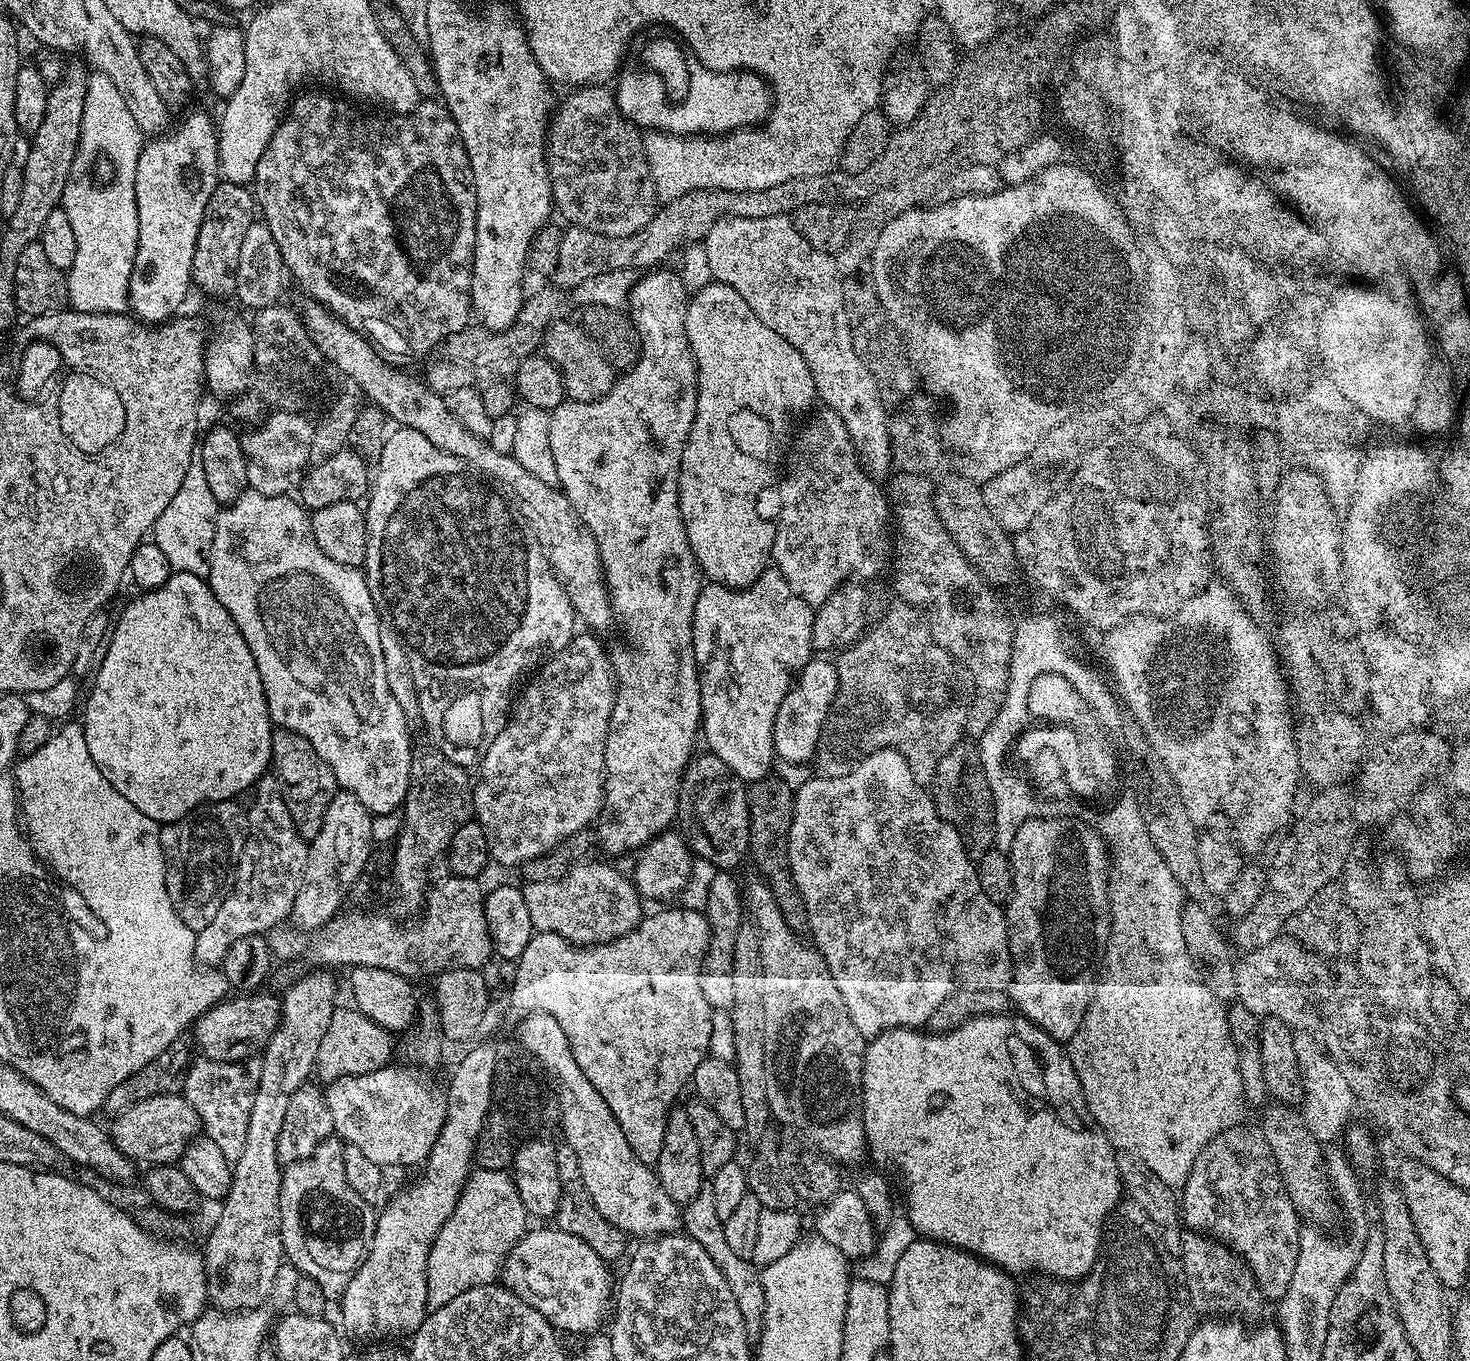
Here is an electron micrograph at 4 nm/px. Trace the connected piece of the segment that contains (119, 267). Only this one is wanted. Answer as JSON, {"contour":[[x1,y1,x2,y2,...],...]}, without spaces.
{"contour":[[96,70,88,77,88,97,82,114,82,130,80,131,80,146,78,160,81,165,92,164,96,155,101,152,112,163,112,181,105,192,84,192,88,184,77,179,74,187,70,186,64,191,62,207,66,218,70,218,70,227,74,230,74,242,77,250,74,262,66,269,68,282,68,304,78,312,124,312,129,307,128,283,134,266,136,253,136,239,138,238,138,222,136,221,136,199,134,198,134,174,136,163,140,157,142,147,142,133,136,125,136,120,130,114,122,94,106,78,104,73]]}

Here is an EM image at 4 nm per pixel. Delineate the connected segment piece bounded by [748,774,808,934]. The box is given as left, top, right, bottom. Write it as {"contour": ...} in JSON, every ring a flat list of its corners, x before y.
{"contour":[[776,774,763,776,748,788,748,809,750,810,750,838,748,839,748,851,750,860,756,863,758,871,764,875,768,883,770,898,778,904,778,910,782,912,782,918,786,918,786,926,790,930,801,934,808,932,808,915,806,906,802,902,802,894,796,889,790,870,790,858,788,847,790,846,790,822,794,818,793,785,779,780]]}

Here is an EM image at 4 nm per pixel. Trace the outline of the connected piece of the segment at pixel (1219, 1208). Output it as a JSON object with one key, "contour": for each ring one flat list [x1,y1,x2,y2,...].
{"contour":[[1241,1122,1219,1132,1198,1154,1188,1180,1182,1185,1178,1204,1182,1209,1183,1223,1187,1227,1189,1224,1193,1233,1211,1236,1213,1240,1229,1245,1232,1251,1243,1257,1265,1297,1285,1296,1290,1278,1294,1278,1294,1266,1298,1262,1302,1220,1296,1215,1296,1208,1284,1189,1280,1168,1274,1162,1266,1134,1262,1134,1259,1126]]}

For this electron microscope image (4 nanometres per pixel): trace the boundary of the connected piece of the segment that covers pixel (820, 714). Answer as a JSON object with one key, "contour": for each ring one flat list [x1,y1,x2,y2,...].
{"contour":[[828,658,809,659,808,665,797,675,786,698,782,698,782,706,778,706,778,714,774,718,772,738,779,759,784,759,788,764,804,764,815,757,816,747,837,690,838,670,835,663]]}

